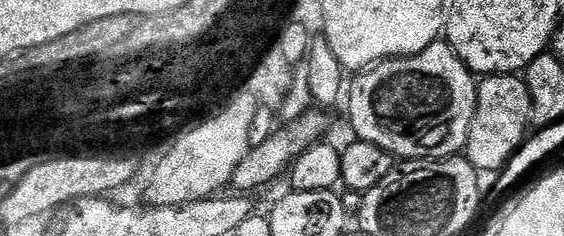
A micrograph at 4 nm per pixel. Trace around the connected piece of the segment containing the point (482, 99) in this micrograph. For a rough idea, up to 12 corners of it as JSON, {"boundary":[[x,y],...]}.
{"boundary":[[519,74],[483,76],[466,157],[499,172],[524,142]]}

